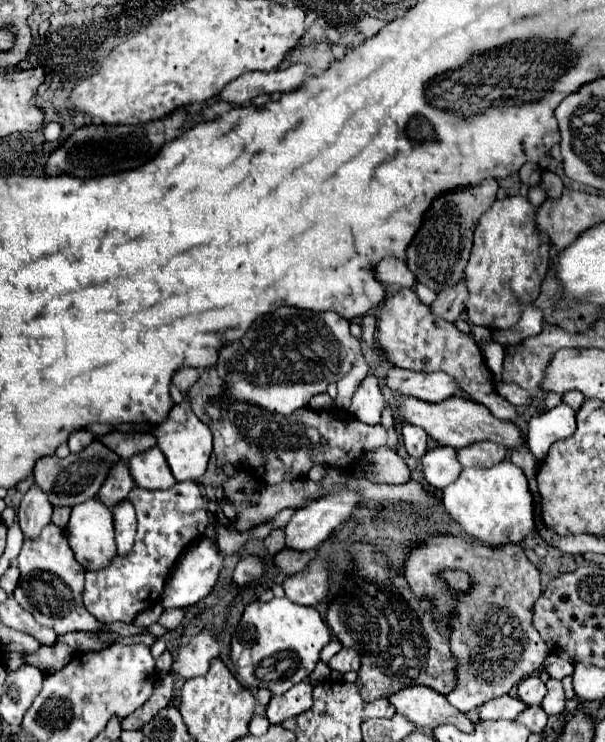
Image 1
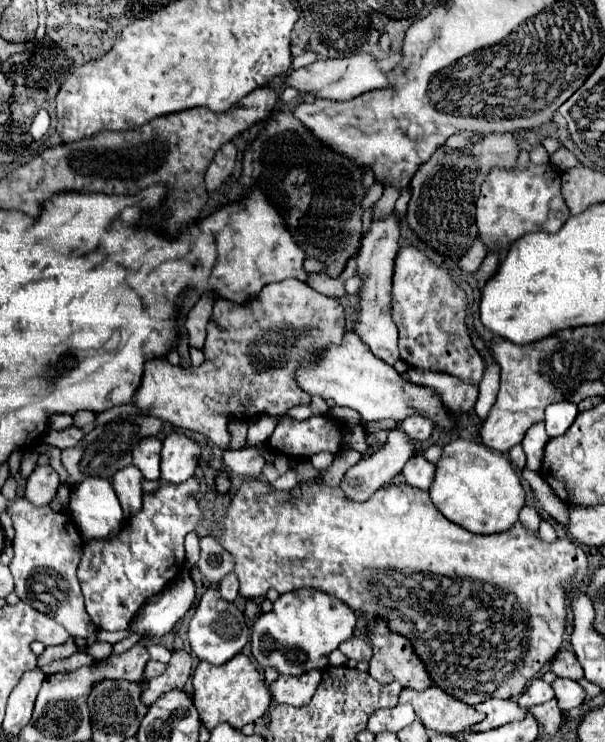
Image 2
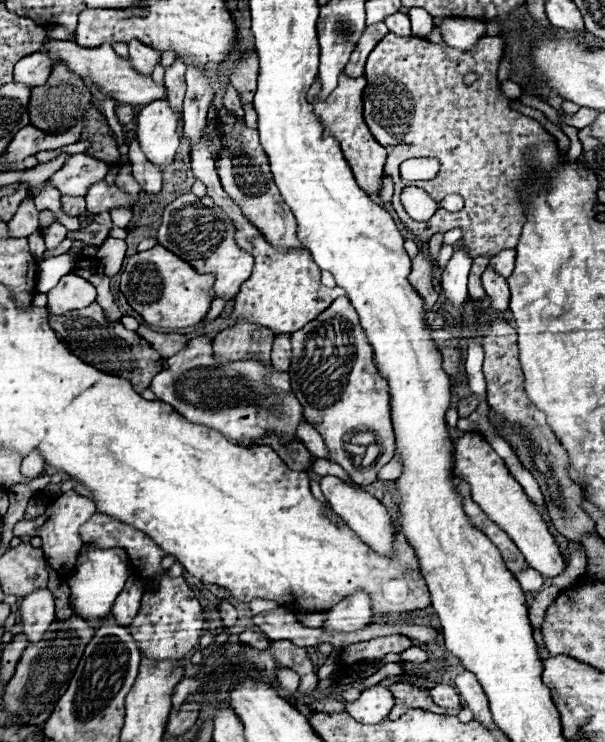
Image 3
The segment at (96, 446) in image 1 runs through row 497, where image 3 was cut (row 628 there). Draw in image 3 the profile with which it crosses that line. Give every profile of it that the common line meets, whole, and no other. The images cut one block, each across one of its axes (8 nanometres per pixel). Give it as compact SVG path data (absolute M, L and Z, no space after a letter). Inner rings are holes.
M70 616L68 620L52 622L50 628L42 634L42 640L30 644L22 652L16 672L4 688L6 710L20 716L20 722L14 722L16 726L42 724L48 720L58 698L66 692L66 686L78 666L78 660L82 658L84 648L92 640L92 636L94 636L94 628L86 620L78 616Z

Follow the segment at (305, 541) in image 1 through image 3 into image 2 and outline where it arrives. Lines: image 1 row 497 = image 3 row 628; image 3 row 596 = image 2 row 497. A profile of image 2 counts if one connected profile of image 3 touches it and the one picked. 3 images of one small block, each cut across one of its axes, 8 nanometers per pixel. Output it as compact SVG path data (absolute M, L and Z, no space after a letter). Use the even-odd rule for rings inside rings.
M400 428L390 430L388 442L382 450L368 458L362 458L344 474L340 482L342 492L354 502L364 502L404 468L412 452L414 448L410 438Z

